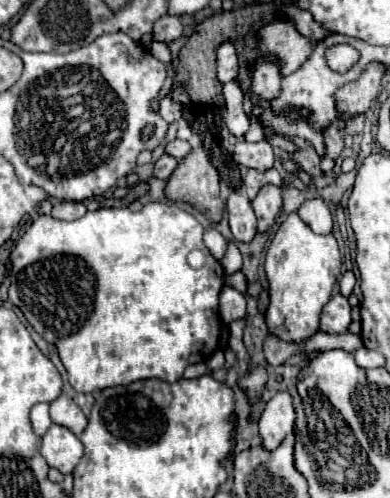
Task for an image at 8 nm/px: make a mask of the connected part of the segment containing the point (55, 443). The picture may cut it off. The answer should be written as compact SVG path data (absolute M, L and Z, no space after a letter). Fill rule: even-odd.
M51 424L41 440L41 456L47 460L47 464L57 468L61 474L71 474L83 456L83 444L79 438L69 428Z

